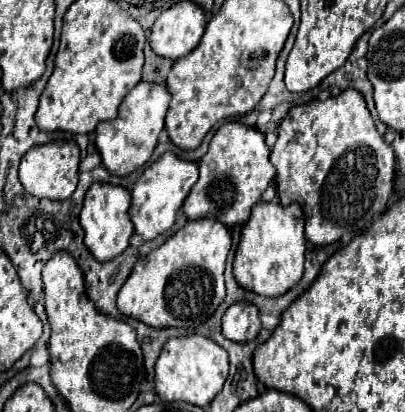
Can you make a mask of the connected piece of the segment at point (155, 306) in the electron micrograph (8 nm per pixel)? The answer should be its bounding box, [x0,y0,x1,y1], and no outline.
[117,218,231,328]

